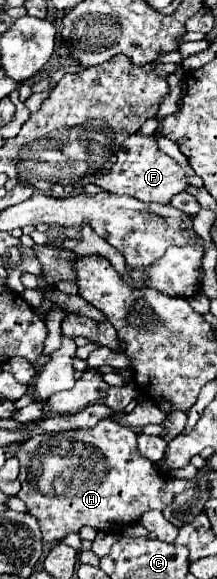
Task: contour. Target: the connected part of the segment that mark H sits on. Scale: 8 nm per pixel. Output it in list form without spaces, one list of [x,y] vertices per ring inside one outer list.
[[[110,417],[88,429],[30,437],[20,445],[16,457],[20,461],[18,479],[22,483],[22,489],[16,493],[16,497],[26,503],[26,513],[36,517],[44,543],[62,541],[66,535],[78,533],[86,525],[94,527],[96,531],[118,531],[134,525],[146,511],[162,511],[172,501],[172,495],[162,493],[166,477],[156,471],[156,465],[150,459],[140,455],[136,433],[130,427],[118,425]]]

